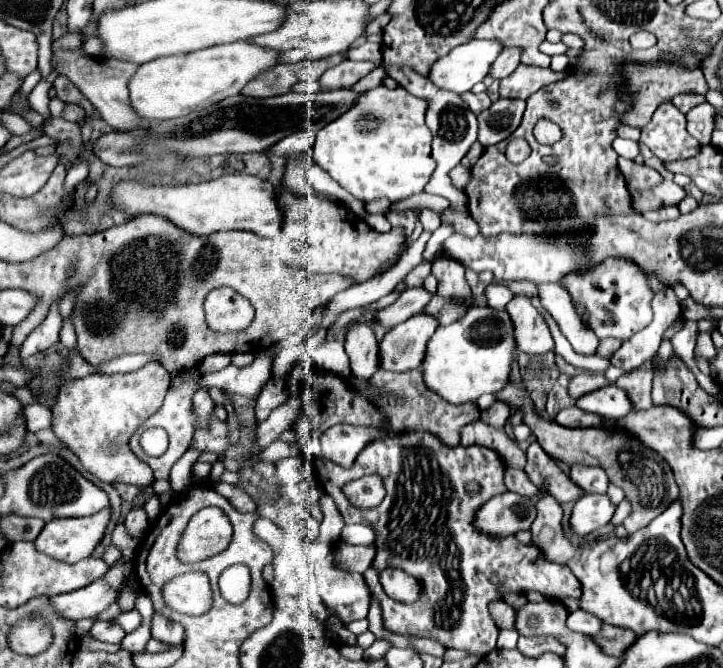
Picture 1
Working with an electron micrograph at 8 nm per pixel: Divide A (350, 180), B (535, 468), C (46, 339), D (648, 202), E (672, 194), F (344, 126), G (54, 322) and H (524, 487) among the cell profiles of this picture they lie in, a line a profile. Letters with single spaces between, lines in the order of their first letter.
A F
B
C G
D E
H

